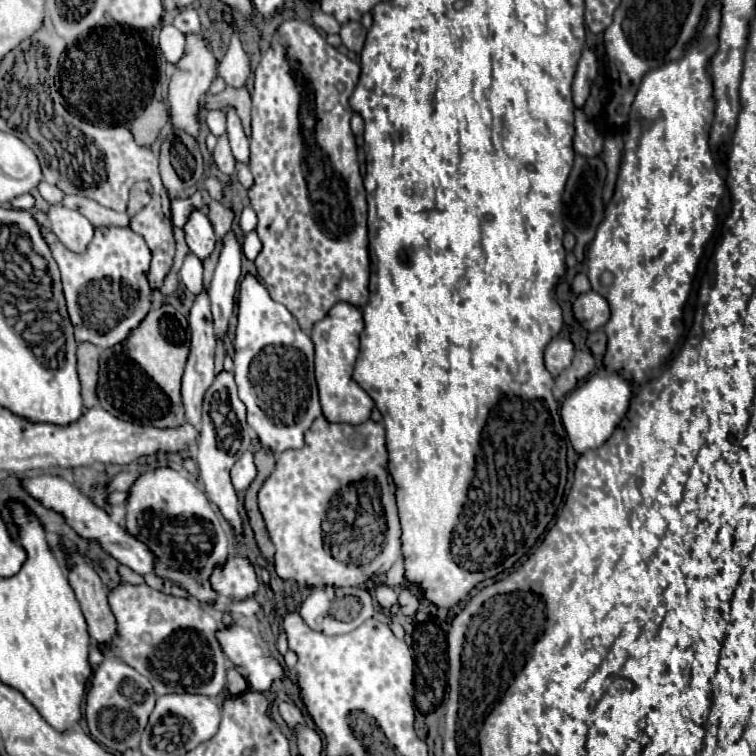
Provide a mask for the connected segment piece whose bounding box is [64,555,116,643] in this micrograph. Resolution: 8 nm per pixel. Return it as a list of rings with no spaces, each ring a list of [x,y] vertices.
[[[76,555],[76,567],[68,571],[68,563],[64,563],[70,587],[76,593],[76,599],[82,607],[84,619],[88,623],[88,633],[94,641],[106,643],[116,633],[116,621],[108,605],[106,587],[84,555]]]

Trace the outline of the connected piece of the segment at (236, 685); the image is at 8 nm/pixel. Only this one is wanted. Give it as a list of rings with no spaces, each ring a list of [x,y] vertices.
[[[232,665],[226,673],[226,681],[228,681],[228,693],[230,695],[242,695],[248,689],[248,683],[244,679],[244,675],[240,673],[240,669],[236,665]]]

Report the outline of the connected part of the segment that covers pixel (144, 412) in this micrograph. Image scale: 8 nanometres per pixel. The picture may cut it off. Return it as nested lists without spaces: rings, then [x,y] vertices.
[[[164,303],[144,317],[144,323],[116,347],[100,349],[100,369],[96,397],[98,405],[118,419],[152,425],[180,427],[184,425],[184,405],[180,399],[180,379],[190,351],[190,331],[186,317]]]

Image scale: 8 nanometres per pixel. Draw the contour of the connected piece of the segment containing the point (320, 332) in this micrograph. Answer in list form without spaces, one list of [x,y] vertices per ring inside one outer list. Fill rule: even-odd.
[[[336,303],[328,315],[314,325],[312,329],[312,341],[316,347],[316,385],[320,393],[320,405],[322,415],[330,423],[352,423],[360,425],[370,419],[370,411],[374,407],[374,401],[368,397],[368,393],[352,379],[354,363],[358,357],[358,345],[360,345],[360,333],[364,329],[362,313],[350,305],[350,303]]]

